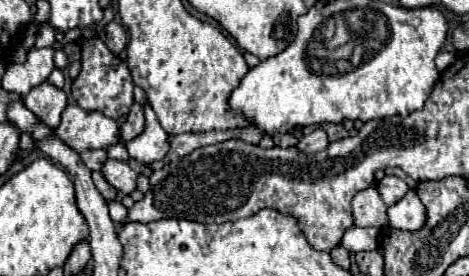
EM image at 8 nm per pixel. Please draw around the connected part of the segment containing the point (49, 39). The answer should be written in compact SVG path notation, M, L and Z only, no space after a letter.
M34 18L32 23L38 27L38 35L34 47L35 48L51 47L55 42L54 28L52 28L48 23L38 24Z

